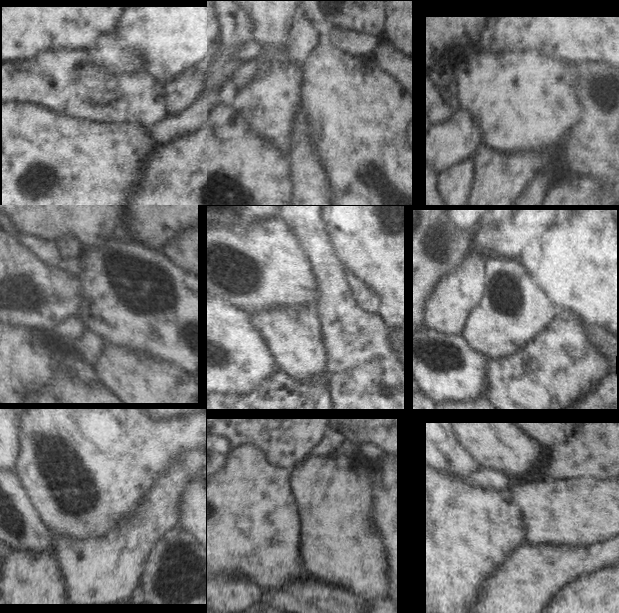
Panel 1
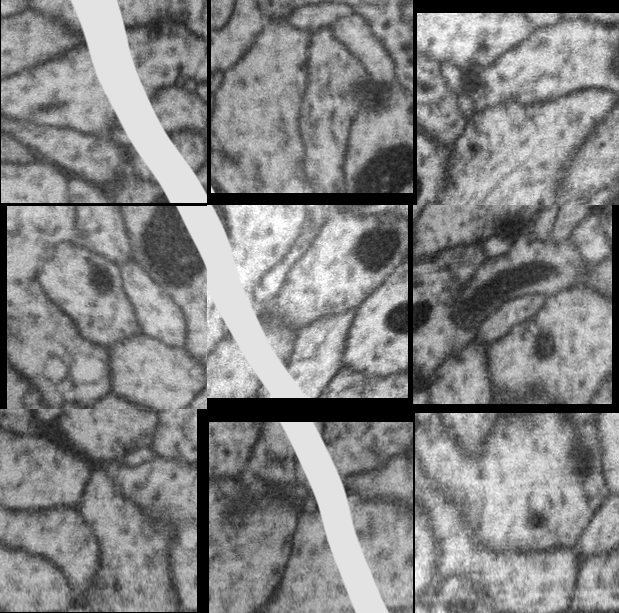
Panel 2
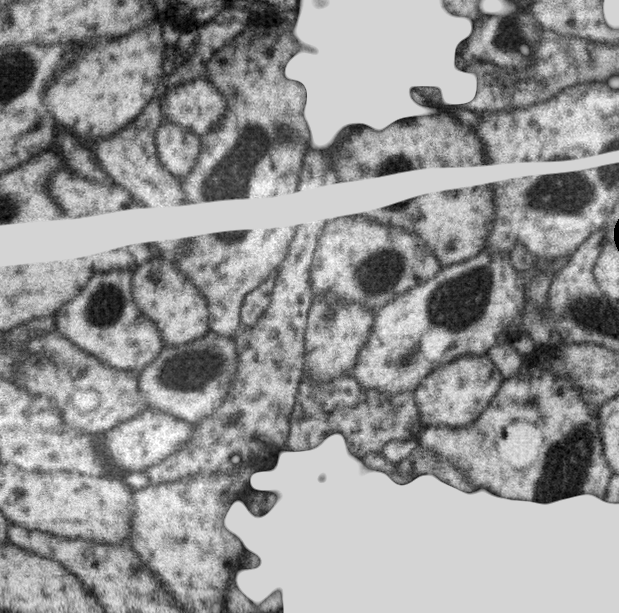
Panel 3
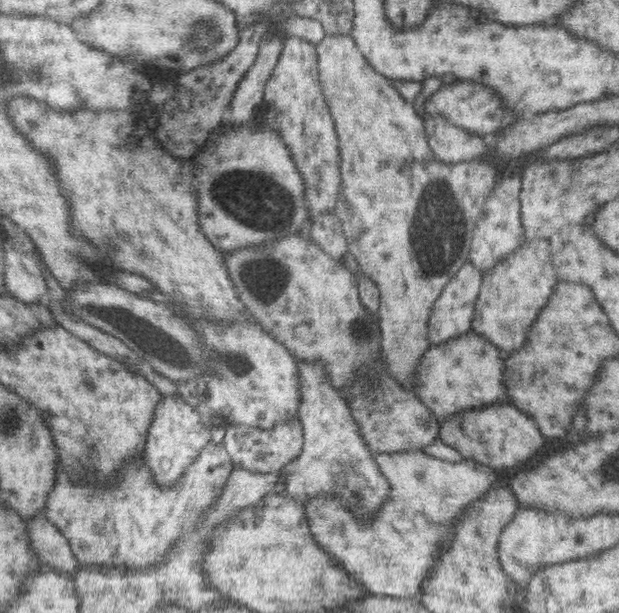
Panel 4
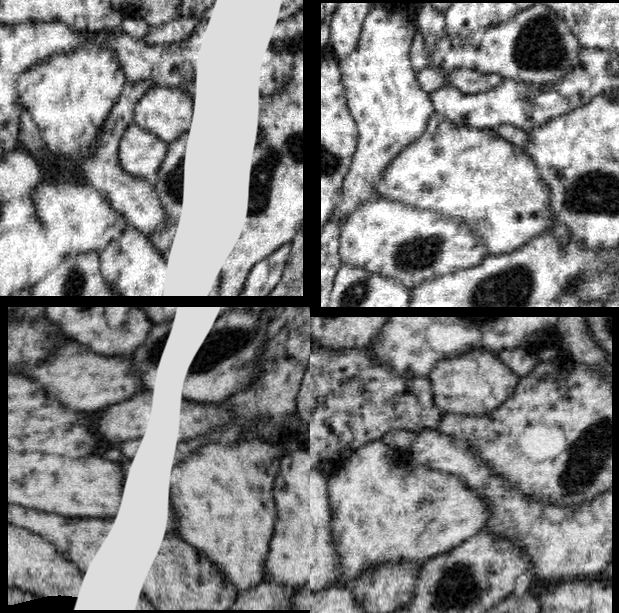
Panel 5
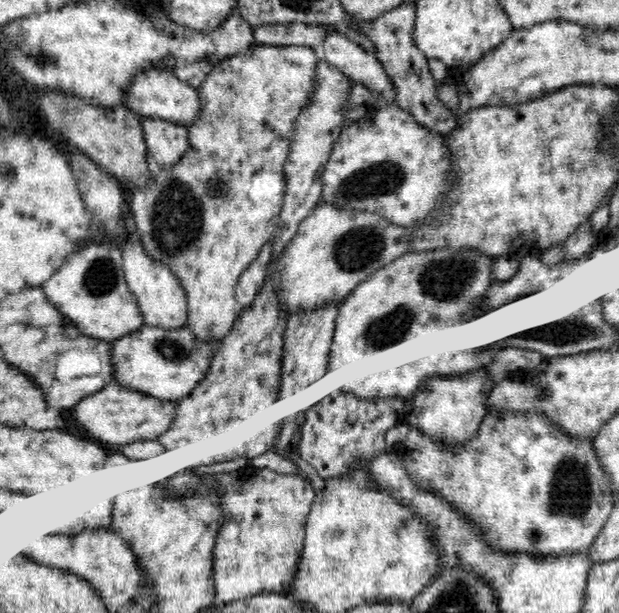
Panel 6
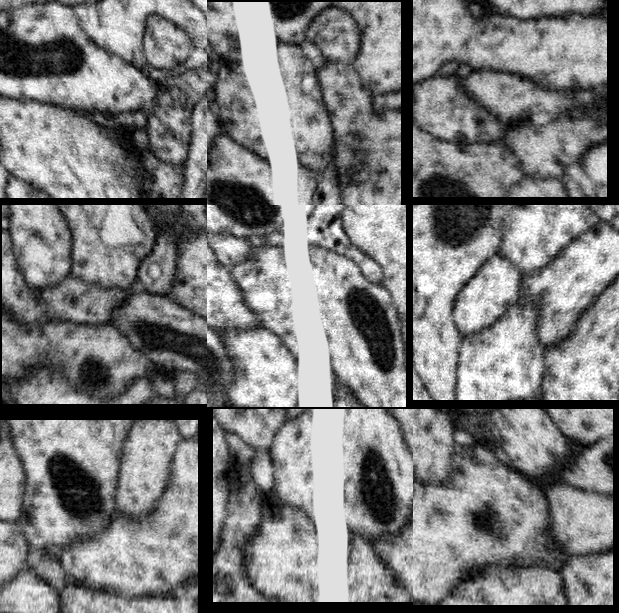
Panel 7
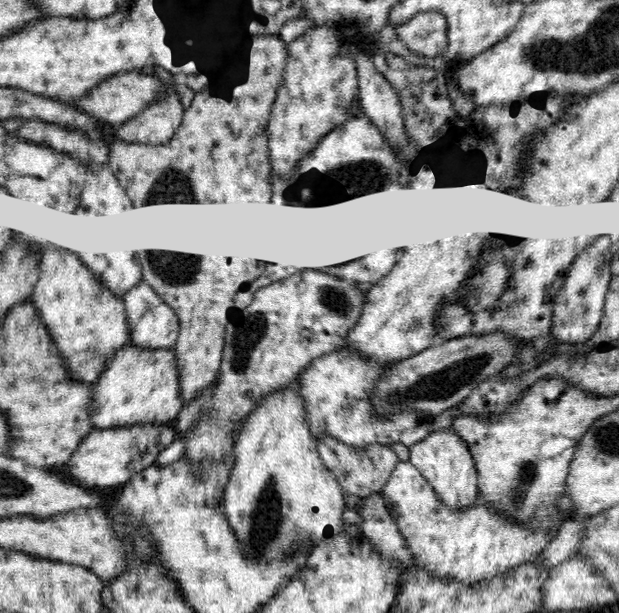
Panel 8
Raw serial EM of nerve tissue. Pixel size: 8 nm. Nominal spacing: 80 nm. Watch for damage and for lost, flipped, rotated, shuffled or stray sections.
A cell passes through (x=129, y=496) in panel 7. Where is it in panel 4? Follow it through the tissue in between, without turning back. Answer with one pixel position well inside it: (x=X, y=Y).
(x=177, y=435)

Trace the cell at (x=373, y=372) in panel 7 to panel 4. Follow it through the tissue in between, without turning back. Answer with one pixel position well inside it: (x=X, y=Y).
(x=311, y=306)

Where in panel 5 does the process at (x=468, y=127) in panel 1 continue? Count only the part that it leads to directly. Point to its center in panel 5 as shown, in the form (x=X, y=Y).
(x=171, y=114)

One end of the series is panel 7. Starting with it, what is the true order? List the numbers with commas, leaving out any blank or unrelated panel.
7, 8, 4, 2, 6, 1, 3, 5

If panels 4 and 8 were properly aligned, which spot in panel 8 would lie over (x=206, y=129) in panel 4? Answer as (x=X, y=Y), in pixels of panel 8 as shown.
(x=411, y=122)

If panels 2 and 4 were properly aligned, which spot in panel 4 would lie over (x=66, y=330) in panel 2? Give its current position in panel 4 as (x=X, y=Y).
(x=533, y=337)

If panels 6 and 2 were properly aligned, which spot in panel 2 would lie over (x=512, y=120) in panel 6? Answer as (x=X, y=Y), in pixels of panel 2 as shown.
(x=527, y=119)

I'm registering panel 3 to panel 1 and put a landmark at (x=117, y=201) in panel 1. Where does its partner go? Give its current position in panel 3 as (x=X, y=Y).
(x=489, y=207)

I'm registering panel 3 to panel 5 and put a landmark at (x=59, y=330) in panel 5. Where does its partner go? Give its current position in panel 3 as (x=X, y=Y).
(x=76, y=343)

